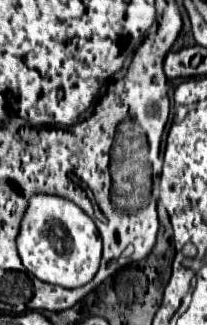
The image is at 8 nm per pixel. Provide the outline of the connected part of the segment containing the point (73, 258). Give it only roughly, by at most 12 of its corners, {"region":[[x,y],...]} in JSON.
{"region":[[36,194],[20,226],[22,264],[80,288],[102,238],[76,204]]}

